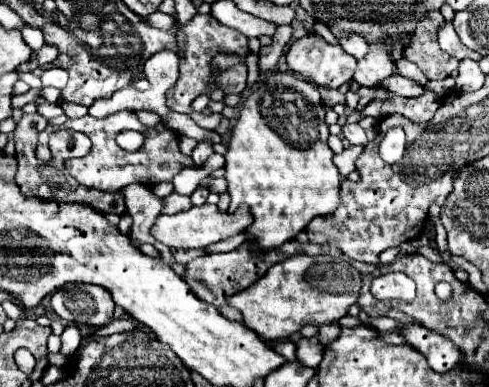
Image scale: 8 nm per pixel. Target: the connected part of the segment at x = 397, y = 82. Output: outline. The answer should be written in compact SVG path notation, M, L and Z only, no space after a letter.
M394 74L390 76L384 86L392 92L392 94L398 94L398 96L422 96L426 92L426 88L410 78L404 78L400 74Z

